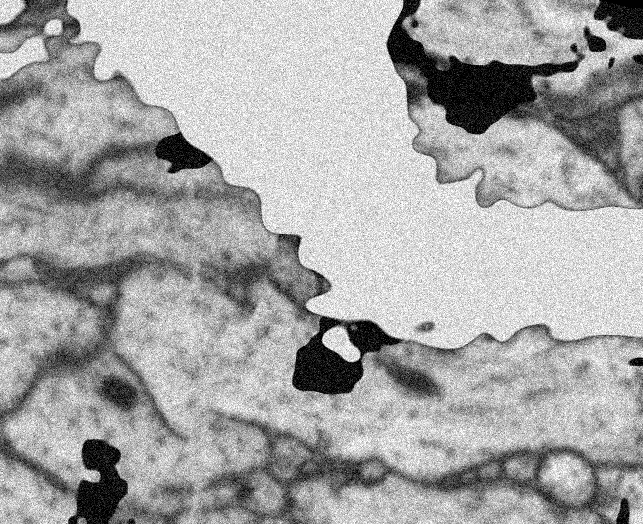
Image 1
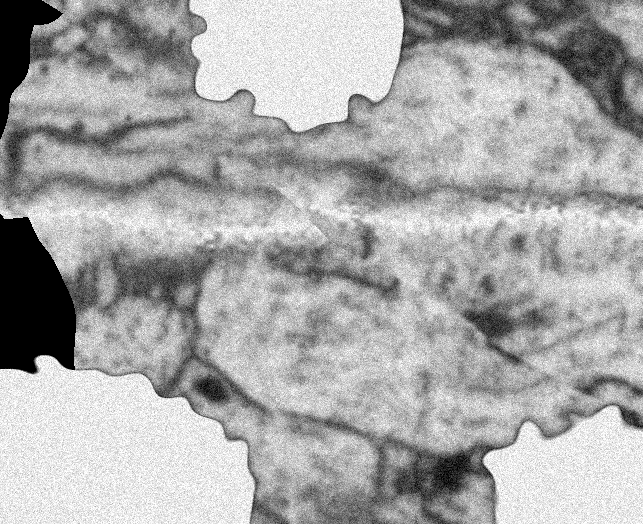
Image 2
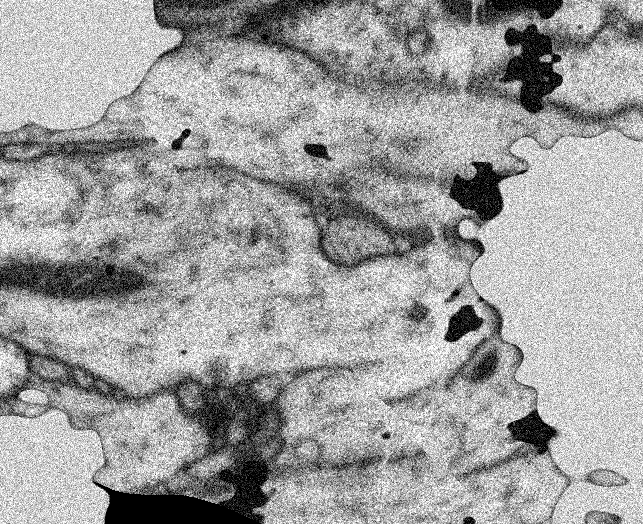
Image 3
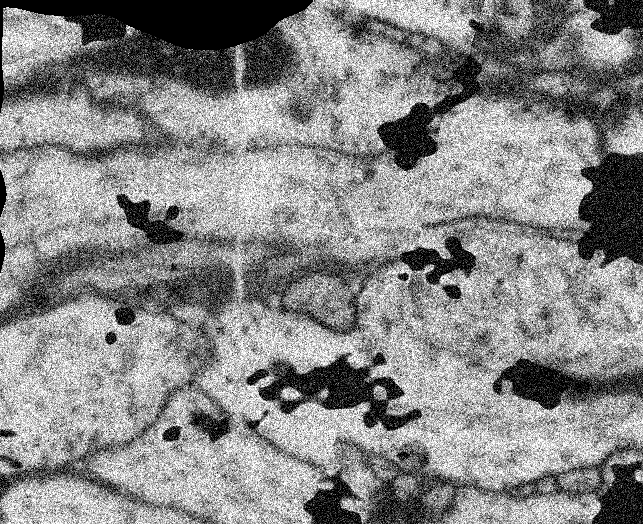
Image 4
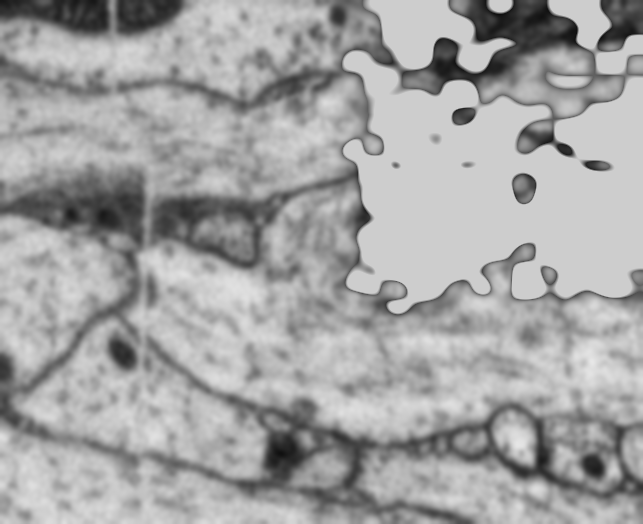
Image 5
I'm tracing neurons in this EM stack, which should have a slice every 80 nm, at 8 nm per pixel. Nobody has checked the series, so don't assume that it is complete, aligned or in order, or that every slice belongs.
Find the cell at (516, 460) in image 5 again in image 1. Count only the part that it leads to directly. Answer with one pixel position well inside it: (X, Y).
(569, 478)

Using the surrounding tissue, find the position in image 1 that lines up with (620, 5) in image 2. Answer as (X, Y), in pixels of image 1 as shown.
(634, 98)

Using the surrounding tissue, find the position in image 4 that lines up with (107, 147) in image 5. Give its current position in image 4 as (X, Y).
(226, 214)

